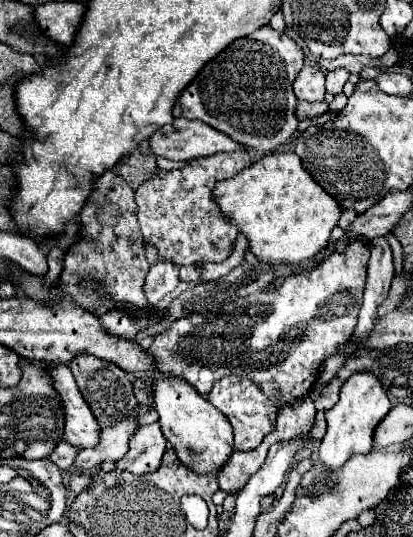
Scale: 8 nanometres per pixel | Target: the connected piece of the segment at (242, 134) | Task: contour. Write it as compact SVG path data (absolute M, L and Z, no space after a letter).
M263 26L255 34L231 42L227 50L205 64L177 98L183 116L203 120L235 142L267 154L289 140L299 124L295 118L297 98L293 94L293 82L303 68L303 58L301 46L293 38L271 26Z

